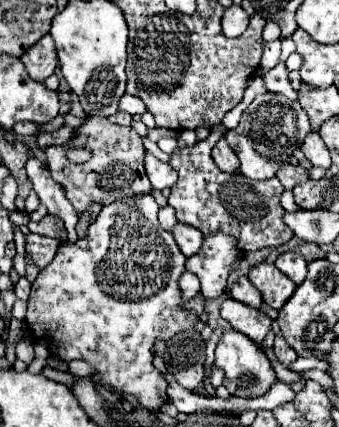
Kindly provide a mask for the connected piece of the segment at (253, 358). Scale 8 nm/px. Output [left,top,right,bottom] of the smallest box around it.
[215,330,277,398]

